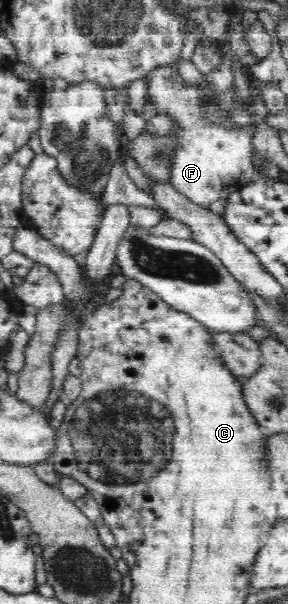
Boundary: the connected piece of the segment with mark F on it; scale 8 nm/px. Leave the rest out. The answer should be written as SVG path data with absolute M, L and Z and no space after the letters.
M170 65L157 67L146 75L146 92L157 114L167 114L177 124L177 128L166 136L176 142L170 162L170 183L187 200L209 209L219 198L226 199L245 183L259 179L253 168L254 125L237 129L215 125L203 115L200 105L202 92L197 85L173 78Z

